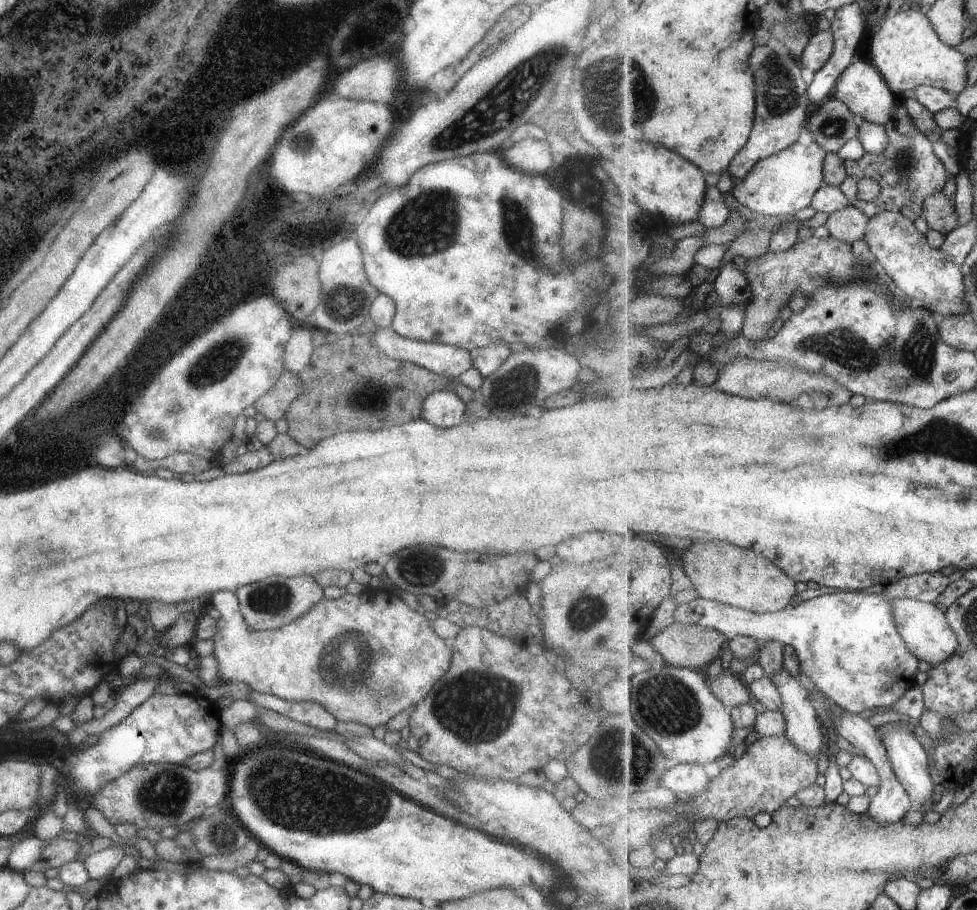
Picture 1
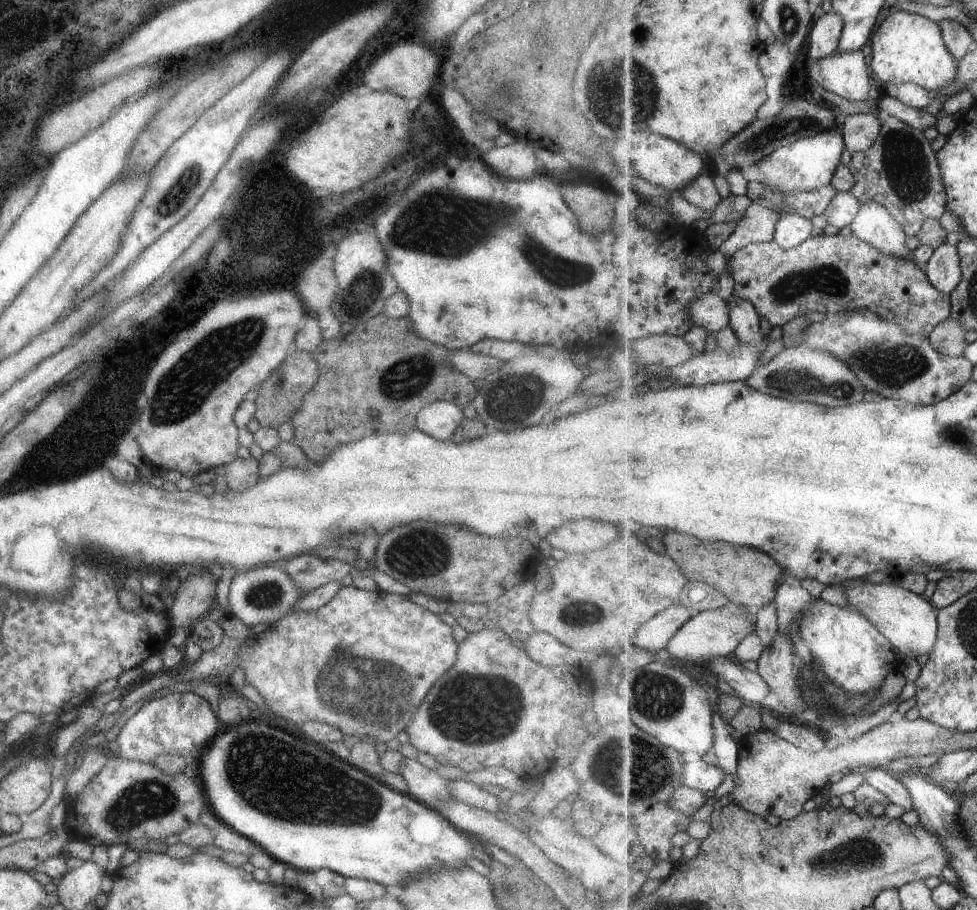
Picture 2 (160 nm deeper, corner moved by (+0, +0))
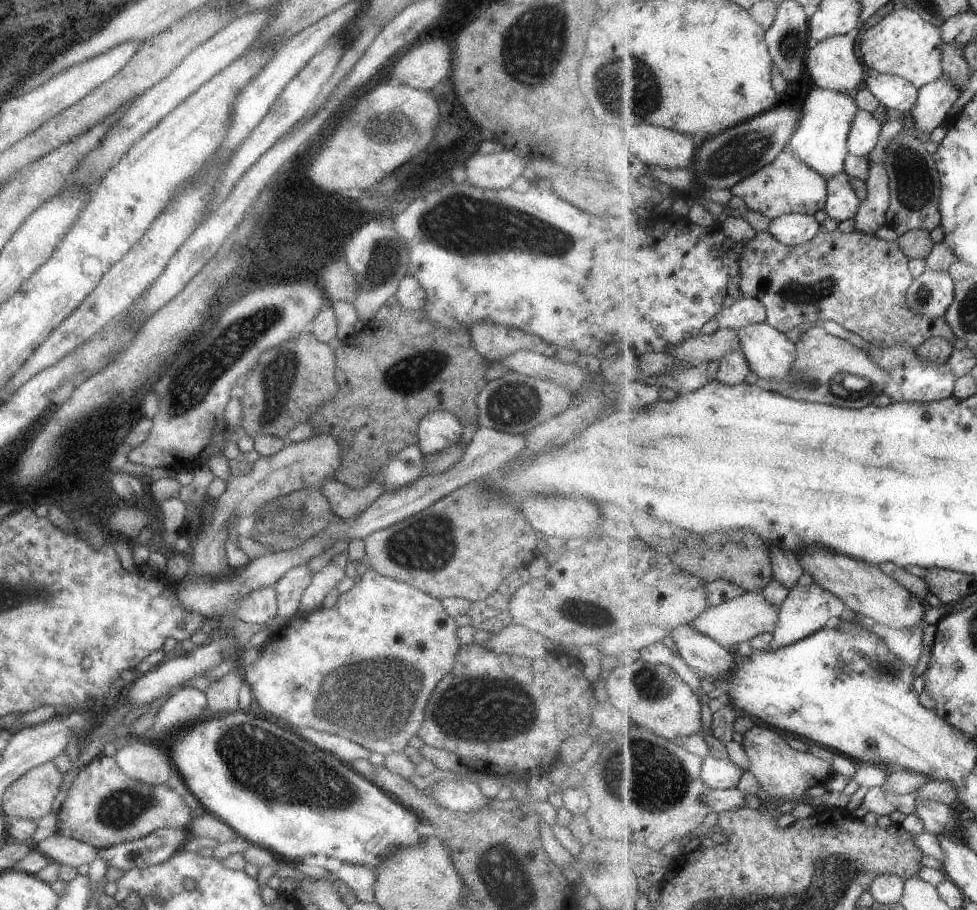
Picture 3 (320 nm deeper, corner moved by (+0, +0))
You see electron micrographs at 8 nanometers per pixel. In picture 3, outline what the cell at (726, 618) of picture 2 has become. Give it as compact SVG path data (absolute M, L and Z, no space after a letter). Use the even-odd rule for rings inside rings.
M747 591L743 596L727 601L722 605L709 607L691 625L717 640L721 646L734 651L737 644L741 644L745 640L750 641L759 635L773 633L778 625L779 617L779 605L771 604L762 592Z

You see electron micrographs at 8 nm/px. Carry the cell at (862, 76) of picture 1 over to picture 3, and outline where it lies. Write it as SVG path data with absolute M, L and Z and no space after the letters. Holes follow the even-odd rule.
M855 32L849 35L832 36L824 41L819 41L808 51L806 68L817 87L824 89L837 89L841 92L854 92L865 86L865 64L857 54L857 38Z

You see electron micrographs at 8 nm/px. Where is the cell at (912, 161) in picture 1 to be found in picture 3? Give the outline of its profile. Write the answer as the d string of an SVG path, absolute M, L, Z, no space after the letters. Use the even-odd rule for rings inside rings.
M914 130L901 131L886 148L886 167L890 174L891 197L887 227L898 236L913 229L933 232L942 221L942 178L934 155L927 152L927 143L921 142Z

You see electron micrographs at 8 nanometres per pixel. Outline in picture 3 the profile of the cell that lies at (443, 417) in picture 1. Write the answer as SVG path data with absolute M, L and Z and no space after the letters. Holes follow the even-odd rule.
M443 410L431 411L416 426L415 444L422 455L438 453L458 442L461 429L455 415Z

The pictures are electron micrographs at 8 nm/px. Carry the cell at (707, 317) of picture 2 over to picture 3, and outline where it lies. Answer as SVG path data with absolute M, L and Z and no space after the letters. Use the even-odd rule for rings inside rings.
M745 297L729 307L723 307L715 319L719 321L721 329L739 330L749 325L765 323L767 309L759 299Z

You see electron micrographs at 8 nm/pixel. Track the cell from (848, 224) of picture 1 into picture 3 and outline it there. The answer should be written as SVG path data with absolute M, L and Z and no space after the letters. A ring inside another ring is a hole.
M843 171L828 180L829 194L827 197L826 214L837 222L845 222L855 218L862 200L857 194L852 177Z

